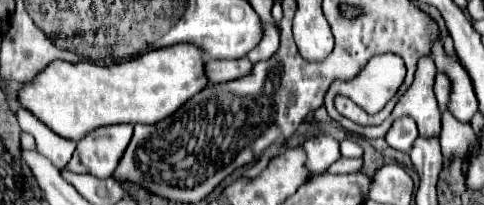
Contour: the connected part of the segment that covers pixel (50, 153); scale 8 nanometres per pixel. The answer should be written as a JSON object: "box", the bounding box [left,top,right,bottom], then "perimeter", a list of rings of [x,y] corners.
{"box":[16,107,76,169],"perimeter":[[[24,107],[16,109],[16,119],[18,119],[22,131],[30,133],[36,139],[38,153],[42,153],[46,159],[50,159],[54,163],[54,167],[58,167],[58,169],[64,169],[68,165],[68,161],[72,159],[72,153],[76,149],[76,142],[62,139],[60,135],[50,131],[46,125],[42,125],[42,121],[38,121],[34,115],[30,115],[30,111]]]}

